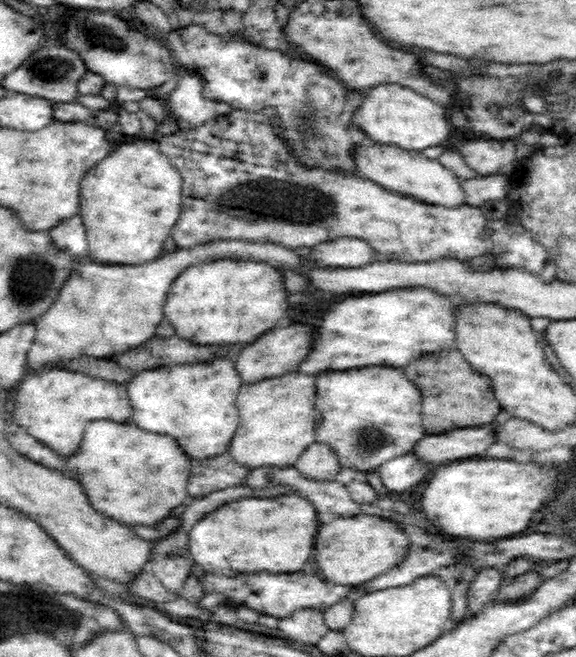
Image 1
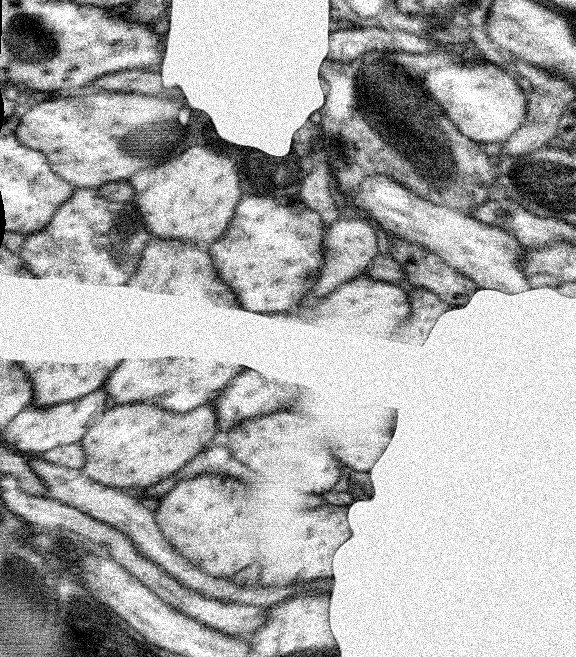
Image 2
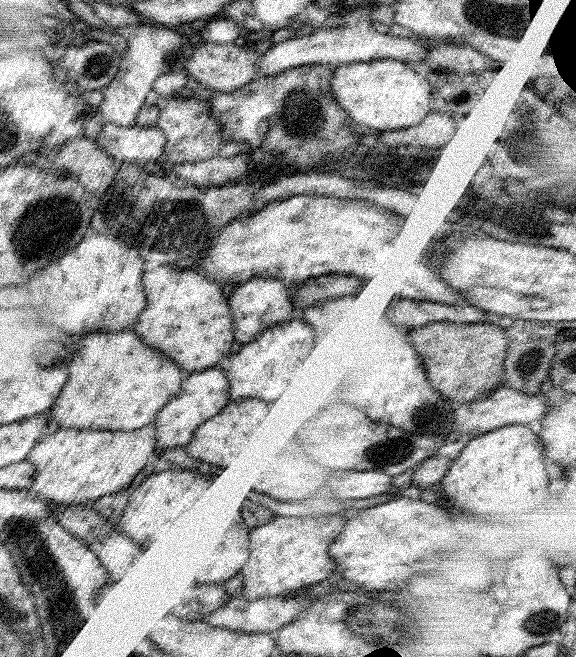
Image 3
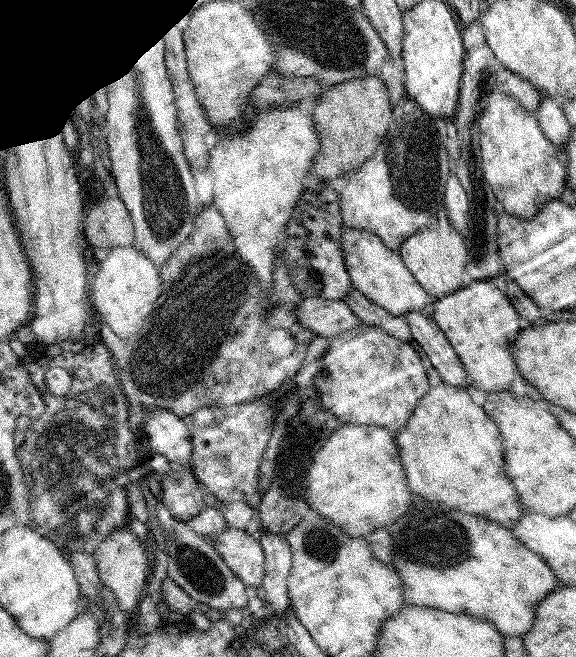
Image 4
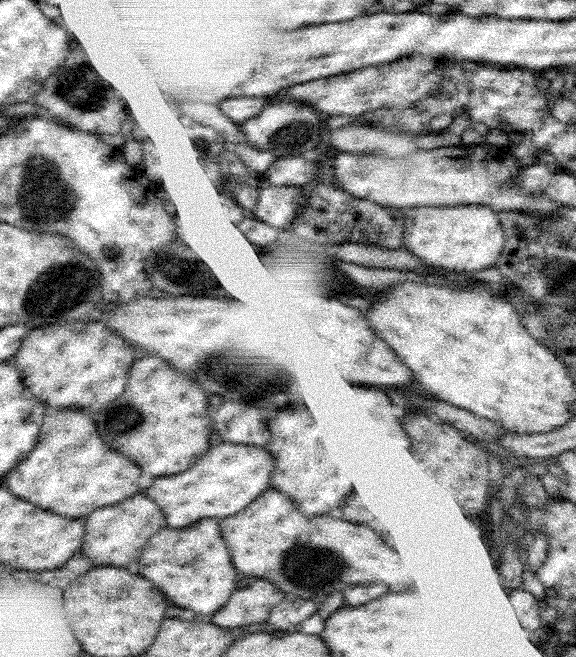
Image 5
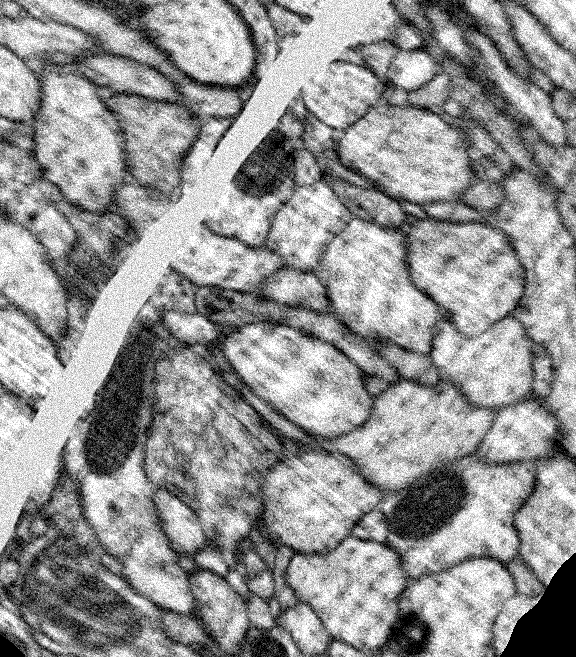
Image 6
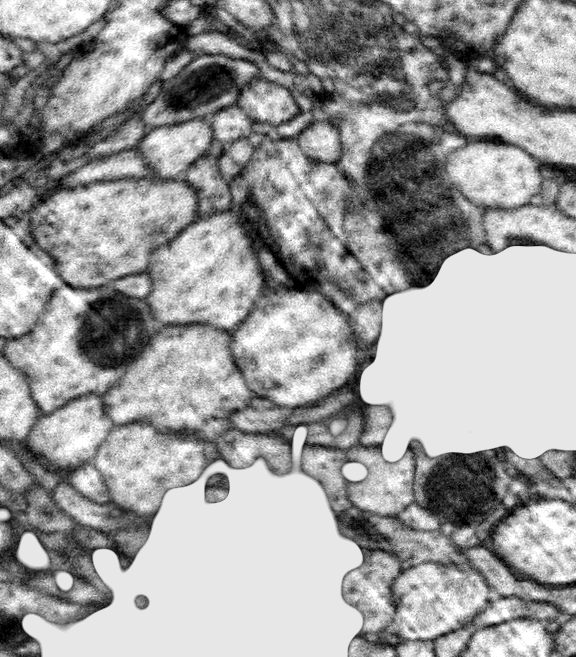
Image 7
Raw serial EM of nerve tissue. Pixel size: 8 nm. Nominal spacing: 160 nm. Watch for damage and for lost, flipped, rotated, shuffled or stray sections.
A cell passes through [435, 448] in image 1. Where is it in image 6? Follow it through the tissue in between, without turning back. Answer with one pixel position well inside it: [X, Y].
[119, 74]

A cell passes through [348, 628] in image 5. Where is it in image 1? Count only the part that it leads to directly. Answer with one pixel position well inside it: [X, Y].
[467, 500]

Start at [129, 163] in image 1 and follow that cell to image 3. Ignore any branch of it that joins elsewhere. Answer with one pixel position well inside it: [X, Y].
[100, 292]

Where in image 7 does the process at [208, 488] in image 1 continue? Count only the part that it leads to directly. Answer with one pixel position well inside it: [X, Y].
[356, 528]

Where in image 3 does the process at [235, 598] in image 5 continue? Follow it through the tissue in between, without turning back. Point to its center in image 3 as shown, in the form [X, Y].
[350, 484]

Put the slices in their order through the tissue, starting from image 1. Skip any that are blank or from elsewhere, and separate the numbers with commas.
1, 6, 7, 4, 2, 3, 5

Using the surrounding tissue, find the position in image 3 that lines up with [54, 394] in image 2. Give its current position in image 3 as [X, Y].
[0, 407]

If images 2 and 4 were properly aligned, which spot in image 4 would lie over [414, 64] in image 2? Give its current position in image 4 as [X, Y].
[132, 348]

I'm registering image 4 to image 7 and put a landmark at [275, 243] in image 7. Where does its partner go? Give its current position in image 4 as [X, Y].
[287, 435]

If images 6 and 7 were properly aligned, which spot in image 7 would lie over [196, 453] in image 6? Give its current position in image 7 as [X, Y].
[312, 198]

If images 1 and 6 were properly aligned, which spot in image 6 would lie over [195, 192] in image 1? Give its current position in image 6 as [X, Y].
[235, 458]

